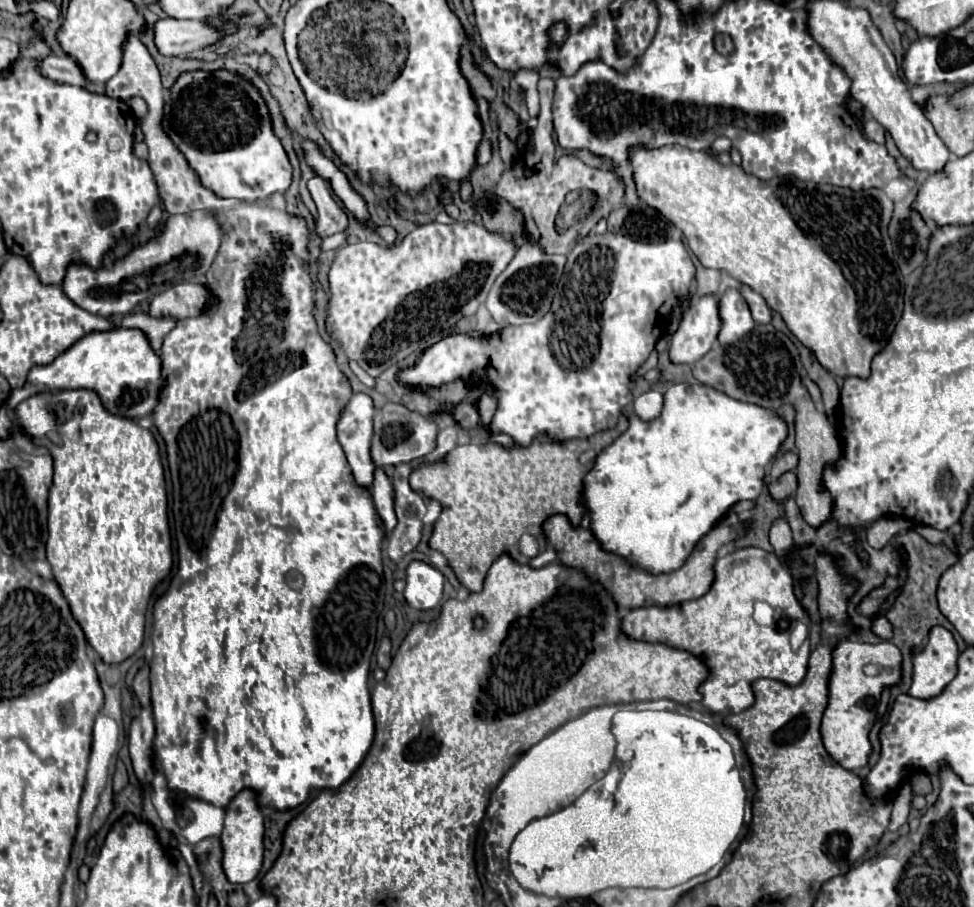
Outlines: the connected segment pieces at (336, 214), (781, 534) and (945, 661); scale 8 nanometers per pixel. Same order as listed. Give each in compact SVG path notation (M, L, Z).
M316 176L308 182L308 190L318 206L318 234L332 236L348 228L348 212L332 198L324 178Z
M778 518L772 524L772 528L770 528L770 544L772 544L776 556L784 556L792 548L792 544L794 544L792 530L790 530L790 526L788 526L788 522L784 518Z
M934 626L930 630L930 640L924 650L914 650L912 664L912 686L910 696L916 698L934 698L946 684L956 676L958 646L950 630L944 626Z

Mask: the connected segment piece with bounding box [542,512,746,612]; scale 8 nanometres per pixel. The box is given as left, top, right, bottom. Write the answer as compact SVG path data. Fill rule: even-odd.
M728 512L716 526L714 530L710 530L710 534L706 534L706 538L702 538L698 542L698 546L692 550L692 554L688 556L686 564L670 574L658 574L652 576L642 568L636 568L632 564L628 564L624 558L620 556L612 556L608 552L604 552L598 542L594 540L590 530L584 528L572 528L570 520L562 514L550 516L544 524L542 530L546 534L548 544L554 546L556 554L560 554L560 562L562 566L574 566L580 568L592 582L598 582L600 586L604 586L606 590L610 590L610 596L614 598L618 610L626 612L626 610L634 610L634 608L642 608L642 606L674 606L686 600L694 600L700 598L708 592L714 572L714 554L716 548L720 548L722 544L730 544L738 538L738 534L746 528L746 522L740 522L738 516L734 512Z

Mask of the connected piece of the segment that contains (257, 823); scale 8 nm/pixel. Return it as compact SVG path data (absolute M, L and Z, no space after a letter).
M242 790L226 806L224 830L220 834L222 848L224 848L222 866L224 866L224 872L230 882L244 884L258 876L258 872L262 868L262 854L264 854L262 838L264 838L264 814L258 806L258 796L254 794L254 790Z

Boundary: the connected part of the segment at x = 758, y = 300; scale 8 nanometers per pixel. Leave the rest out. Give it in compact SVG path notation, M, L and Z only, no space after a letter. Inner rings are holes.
M740 286L740 292L742 292L744 300L750 306L750 312L752 312L754 322L756 324L768 324L772 320L772 310L764 302L764 298L760 294L756 294L754 290L750 290L750 286Z

